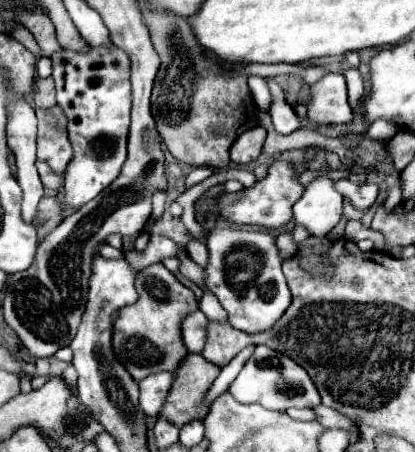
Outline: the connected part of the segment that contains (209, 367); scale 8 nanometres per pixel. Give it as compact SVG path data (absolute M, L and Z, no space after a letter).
M187 354L159 416L175 426L183 426L193 418L203 418L209 408L203 408L201 400L219 370L219 366L207 362L201 354Z

